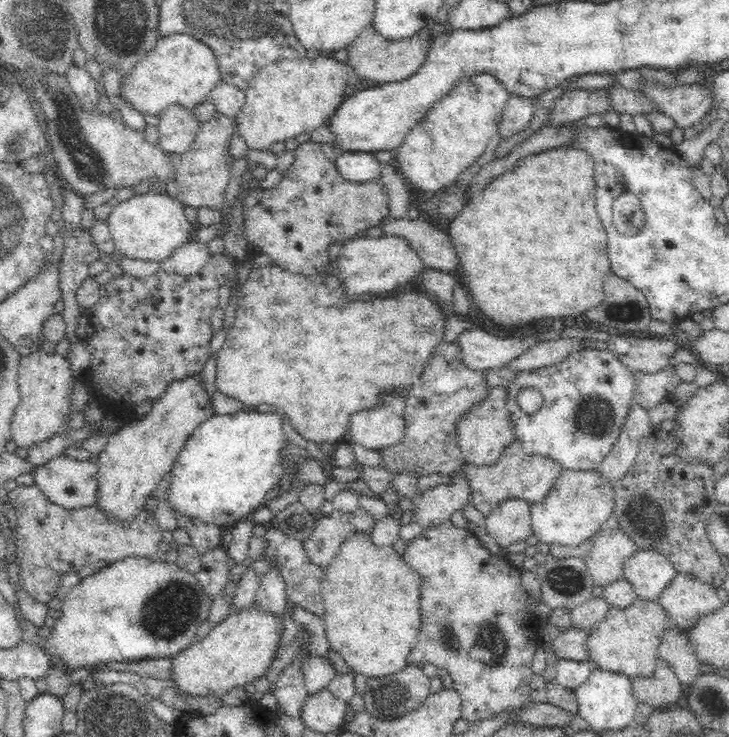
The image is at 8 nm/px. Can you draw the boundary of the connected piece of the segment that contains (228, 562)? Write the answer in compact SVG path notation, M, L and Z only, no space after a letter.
M221 544L202 555L201 569L196 578L206 592L213 596L220 595L230 580L230 570L236 565L236 561L228 554L227 546Z

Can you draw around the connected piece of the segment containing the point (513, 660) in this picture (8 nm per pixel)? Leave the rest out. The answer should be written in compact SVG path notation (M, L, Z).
M451 521L438 523L430 528L425 528L416 536L416 540L408 543L408 547L403 552L403 557L406 562L409 562L418 573L422 575L422 598L421 598L421 632L417 636L417 641L413 644L410 654L405 658L405 666L422 666L425 663L435 664L438 668L446 668L449 676L454 680L454 688L461 694L462 697L462 718L468 721L484 720L492 718L502 712L510 713L513 710L519 709L531 700L531 680L534 676L532 671L532 658L534 656L534 646L536 644L528 644L524 640L534 640L534 634L526 634L528 626L532 624L530 618L542 618L536 608L531 608L528 605L528 597L522 590L519 583L518 568L512 567L507 557L492 554L488 548L482 546L482 542L468 529L458 529Z

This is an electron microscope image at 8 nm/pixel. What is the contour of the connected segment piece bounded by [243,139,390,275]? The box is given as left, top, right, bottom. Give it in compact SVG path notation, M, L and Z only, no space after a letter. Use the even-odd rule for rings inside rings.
M312 139L296 146L294 162L282 173L279 184L266 194L258 194L252 201L252 189L243 200L244 234L249 243L256 244L274 260L274 264L293 273L316 275L321 272L328 260L328 248L331 244L343 246L346 241L364 234L370 227L378 226L390 214L388 188L376 182L350 182L340 174L337 160L344 154L332 142L319 143Z

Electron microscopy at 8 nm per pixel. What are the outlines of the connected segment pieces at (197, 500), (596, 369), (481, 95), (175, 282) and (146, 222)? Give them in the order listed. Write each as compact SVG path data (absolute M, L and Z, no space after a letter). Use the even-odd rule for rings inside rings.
M244 408L234 414L218 414L202 422L184 450L180 452L171 470L172 482L168 491L170 508L196 515L210 524L221 526L233 524L246 518L248 513L267 505L268 492L286 481L292 482L296 474L300 474L302 468L313 459L310 452L301 450L290 440L290 436L284 430L284 422L286 416L280 410L260 412L255 408Z
M586 348L582 352L571 354L564 362L552 366L521 371L506 385L510 391L509 406L514 416L516 439L524 440L530 450L549 454L568 470L590 470L600 466L603 474L616 482L630 470L642 438L654 431L649 410L640 402L634 402L636 379L633 374L634 372L622 363L614 352L598 348ZM526 388L537 390L538 395L542 397L540 406L532 414L522 411L518 403L520 391Z
M488 73L460 79L444 98L434 102L434 106L426 112L426 116L423 116L420 122L415 122L414 126L406 131L400 146L393 151L399 164L397 173L420 191L435 191L454 182L468 166L483 155L492 135L497 133L509 95L503 84Z
M226 254L212 256L202 270L188 276L167 273L162 268L156 274L142 278L124 272L112 275L100 285L100 298L88 314L94 333L85 342L91 354L90 368L94 384L100 383L104 394L127 412L131 410L132 403L160 398L169 380L200 373L209 359L214 336L210 318L214 308L219 308L218 289L223 284L229 285L232 277L233 268Z
M134 193L134 196L122 200L118 206L113 207L106 222L115 242L116 252L156 262L170 258L181 244L194 238L198 229L197 224L192 225L186 218L184 204L167 193Z

